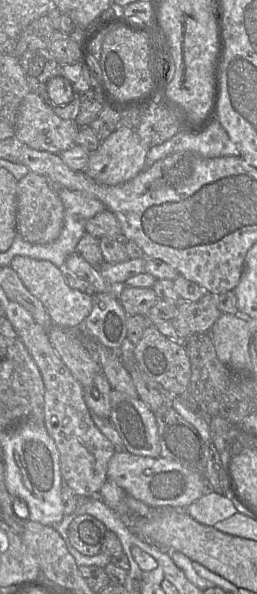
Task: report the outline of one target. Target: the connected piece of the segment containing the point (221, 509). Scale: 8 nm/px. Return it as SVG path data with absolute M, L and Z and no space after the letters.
M207 490L199 499L188 505L185 511L196 521L209 526L238 512L227 495L213 490Z

